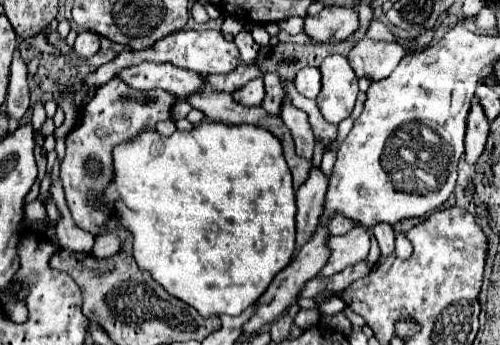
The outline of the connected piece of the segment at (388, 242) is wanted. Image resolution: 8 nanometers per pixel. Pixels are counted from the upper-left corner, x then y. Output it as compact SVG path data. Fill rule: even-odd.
M375 224L373 226L373 236L377 238L379 246L381 246L381 254L387 258L393 254L393 248L395 248L395 232L393 232L393 226L391 224Z

